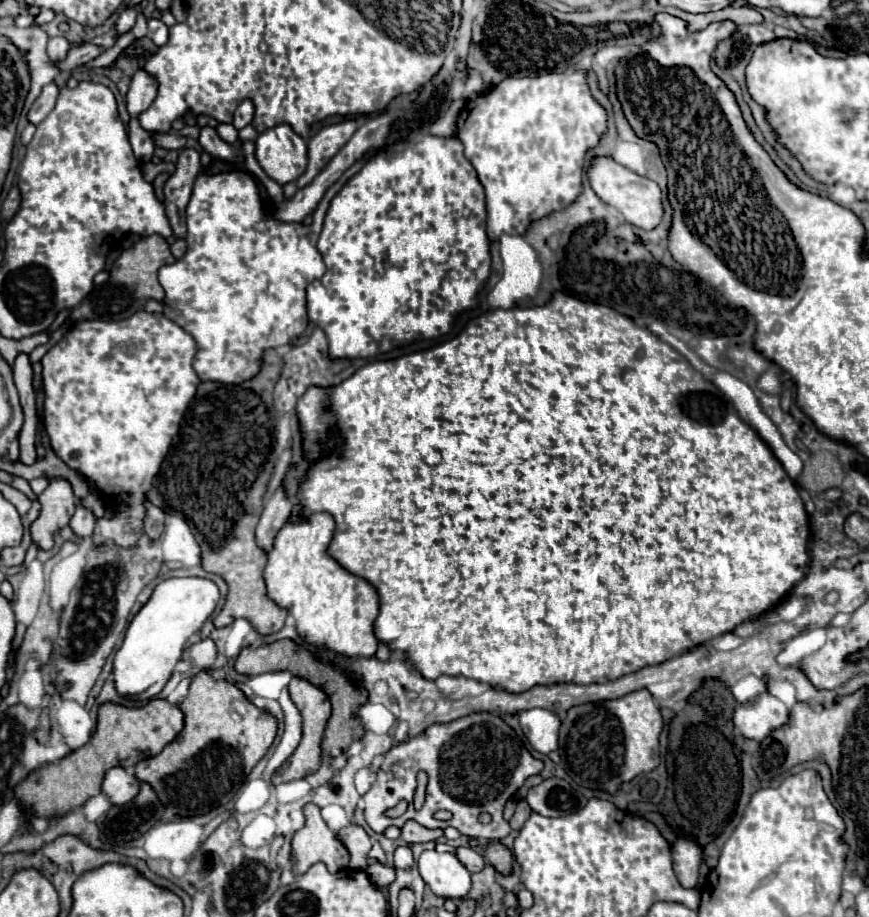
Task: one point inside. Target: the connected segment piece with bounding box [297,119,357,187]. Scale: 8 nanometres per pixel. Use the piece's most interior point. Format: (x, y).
(327, 143)

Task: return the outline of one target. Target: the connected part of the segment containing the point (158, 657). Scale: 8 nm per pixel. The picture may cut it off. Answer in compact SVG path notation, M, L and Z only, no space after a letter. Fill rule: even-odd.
M181 577L161 581L149 601L139 609L127 627L123 645L115 653L113 677L119 695L139 697L147 701L155 697L169 681L175 663L183 655L183 647L203 623L213 615L219 603L219 587L207 577Z

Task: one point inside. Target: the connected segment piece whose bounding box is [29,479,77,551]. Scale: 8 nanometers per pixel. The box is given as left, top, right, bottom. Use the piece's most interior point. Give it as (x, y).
(57, 501)

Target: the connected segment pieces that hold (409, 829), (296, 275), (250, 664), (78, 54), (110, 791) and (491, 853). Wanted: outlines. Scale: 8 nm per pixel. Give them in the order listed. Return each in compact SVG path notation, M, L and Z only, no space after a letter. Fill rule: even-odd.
M407 821L401 827L401 839L405 843L427 843L427 841L437 841L443 835L441 829L427 829L423 825L419 825L417 821Z
M243 169L215 175L201 173L197 177L185 211L187 251L173 265L159 269L159 283L165 289L163 315L185 329L199 345L193 369L201 381L249 381L249 377L255 377L261 371L261 353L265 353L265 349L287 345L305 331L305 287L309 281L315 281L325 273L321 253L317 253L317 239L327 205L341 185L343 179L325 193L319 209L315 211L315 221L307 227L303 223L281 223L273 215L267 215L263 211L257 181Z
M281 639L281 641L275 641L275 643L269 643L269 645L261 645L261 647L245 647L235 663L235 669L239 673L245 673L245 675L261 675L261 673L267 673L267 671L291 671L293 675L297 677L305 677L309 679L313 685L321 687L329 699L331 699L331 705L333 705L333 715L327 723L327 729L325 729L325 739L323 739L323 753L327 755L341 755L347 751L347 747L355 741L359 741L365 733L365 729L361 727L361 721L357 717L361 705L367 701L367 697L363 699L363 689L359 689L343 671L335 669L331 663L323 663L321 659L317 659L313 653L309 653L305 647L297 645L295 641L291 639Z
M83 43L83 45L79 45L79 47L73 47L73 49L67 53L65 61L55 63L55 65L57 65L61 71L73 71L73 69L83 67L85 63L93 61L93 59L95 59L95 57L99 57L101 53L103 53L103 49L101 49L99 45Z
M117 765L105 773L103 793L109 795L113 805L125 805L133 799L133 785L135 789L139 787L139 781L133 777L133 773Z
M491 841L491 845L485 851L485 859L503 875L509 875L513 871L513 853L497 841Z

